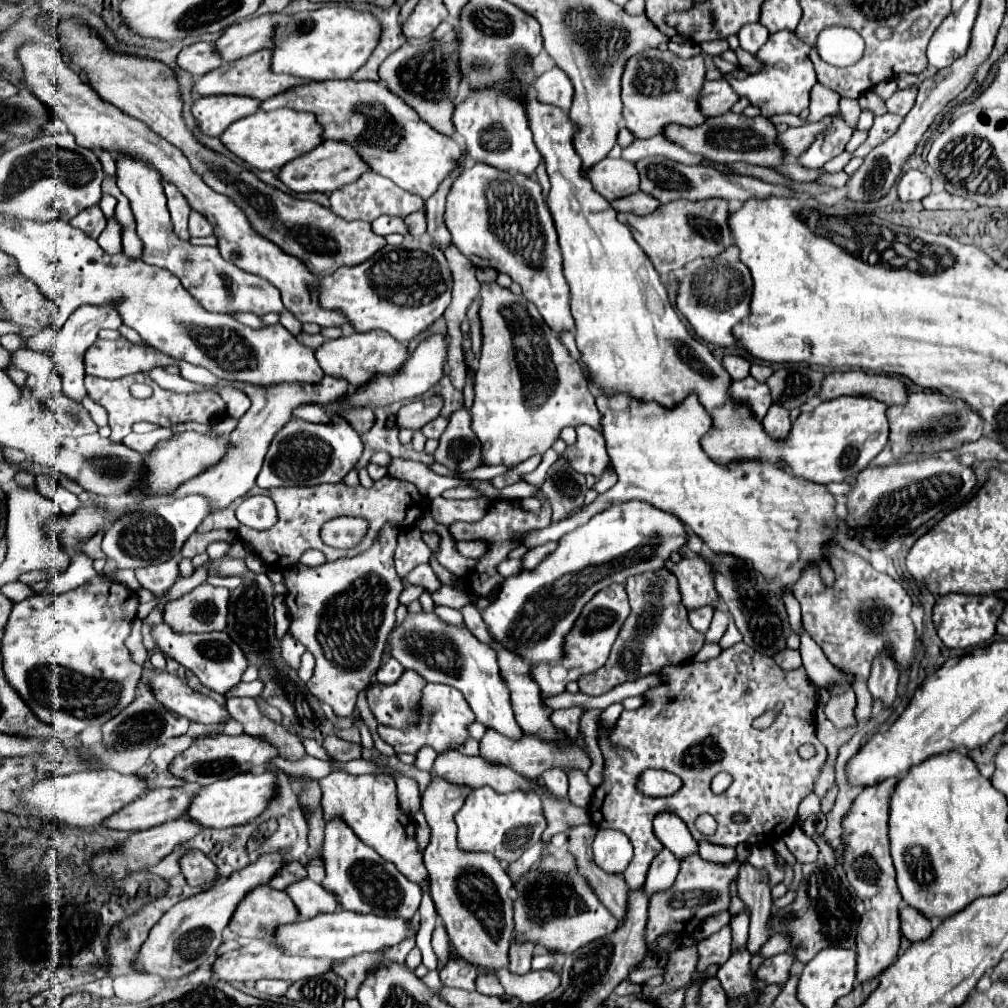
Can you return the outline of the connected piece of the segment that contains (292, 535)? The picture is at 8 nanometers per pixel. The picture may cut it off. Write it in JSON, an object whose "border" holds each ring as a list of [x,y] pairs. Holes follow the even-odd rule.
{"border":[[[385,475],[383,479],[375,481],[369,489],[363,487],[363,485],[349,487],[345,483],[323,483],[323,485],[315,485],[315,487],[275,487],[271,489],[253,487],[245,497],[259,494],[271,497],[277,505],[279,521],[273,525],[273,529],[253,531],[245,525],[239,525],[239,521],[235,517],[235,507],[241,503],[241,499],[237,499],[227,509],[205,517],[197,531],[205,533],[205,531],[211,531],[211,529],[235,529],[239,533],[239,537],[255,549],[255,553],[265,561],[267,567],[279,567],[281,565],[281,569],[291,567],[293,563],[297,563],[301,553],[307,551],[307,549],[323,551],[327,561],[337,561],[341,557],[349,557],[349,551],[357,551],[357,555],[359,555],[359,553],[367,551],[373,545],[373,541],[377,539],[383,525],[389,523],[397,529],[403,529],[403,527],[415,525],[419,521],[419,517],[427,511],[427,503],[423,501],[417,487],[409,481],[403,481],[403,479],[397,479],[397,477],[391,477],[391,475]],[[339,515],[361,515],[363,519],[369,521],[369,531],[367,531],[365,539],[355,549],[349,549],[349,551],[335,549],[335,547],[325,545],[319,537],[321,525],[325,521],[333,519],[333,517],[339,517]]]}

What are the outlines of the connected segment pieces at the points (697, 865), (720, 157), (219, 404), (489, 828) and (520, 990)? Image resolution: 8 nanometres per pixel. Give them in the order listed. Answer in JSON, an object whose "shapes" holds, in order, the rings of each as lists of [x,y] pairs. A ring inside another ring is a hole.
{"shapes":[[[[689,855],[681,861],[681,867],[689,867],[689,869],[681,869],[675,883],[671,885],[671,889],[667,891],[659,891],[651,897],[651,907],[649,907],[649,923],[645,927],[645,943],[647,943],[647,951],[649,951],[649,943],[655,943],[661,935],[667,933],[675,933],[677,937],[687,937],[691,933],[695,933],[701,923],[719,913],[729,909],[729,901],[731,901],[731,893],[729,893],[729,885],[737,881],[739,877],[739,861],[731,861],[731,863],[711,863],[711,861],[703,861],[699,855]],[[685,927],[693,927],[689,929],[689,933],[683,933]]],[[[725,113],[719,117],[707,117],[703,125],[697,127],[685,127],[671,123],[665,127],[663,137],[675,145],[681,145],[689,153],[697,153],[703,159],[709,161],[719,161],[719,163],[751,163],[751,165],[761,165],[761,167],[773,167],[779,165],[783,159],[783,151],[777,145],[777,131],[771,125],[767,117],[755,117],[749,119],[745,115],[735,115],[735,113]]],[[[137,373],[137,375],[127,375],[125,379],[97,379],[97,377],[85,377],[85,387],[87,393],[93,397],[95,403],[103,405],[109,413],[109,425],[111,425],[111,441],[121,443],[125,435],[131,433],[133,423],[137,421],[149,421],[149,423],[157,423],[161,427],[173,427],[175,423],[183,423],[183,421],[197,421],[197,423],[209,423],[211,419],[219,417],[225,413],[225,401],[213,393],[213,391],[205,391],[205,393],[173,393],[173,391],[165,391],[161,389],[149,375],[145,373]],[[133,383],[147,383],[153,387],[153,395],[149,399],[135,399],[129,393],[129,387]]],[[[491,787],[475,789],[467,795],[465,805],[455,815],[457,843],[463,851],[483,851],[495,855],[501,863],[517,861],[525,849],[537,843],[547,827],[541,799],[535,793],[497,793]]],[[[505,967],[499,969],[497,979],[499,983],[503,983],[505,993],[517,995],[523,1003],[533,1003],[543,999],[545,995],[553,993],[561,981],[561,977],[553,971],[531,971],[529,975],[517,977],[517,975],[511,975]]]]}

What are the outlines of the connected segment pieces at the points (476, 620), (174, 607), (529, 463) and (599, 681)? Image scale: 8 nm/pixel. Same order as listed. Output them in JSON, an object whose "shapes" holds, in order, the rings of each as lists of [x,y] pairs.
{"shapes":[[[[467,603],[467,605],[465,605],[465,607],[461,607],[459,611],[461,611],[463,619],[465,619],[465,625],[469,627],[469,631],[471,631],[473,635],[477,635],[477,639],[479,639],[479,641],[495,645],[495,641],[491,639],[491,635],[489,635],[489,631],[487,631],[487,627],[485,627],[485,621],[481,619],[481,613],[477,611],[477,607],[475,607],[475,605]]],[[[203,583],[191,593],[165,603],[165,623],[177,633],[223,631],[227,625],[229,589]]],[[[533,455],[523,463],[520,463],[518,466],[518,481],[520,480],[521,476],[524,474],[528,474],[532,471],[534,471],[539,463],[542,460],[542,455]]],[[[669,569],[647,571],[645,575],[627,579],[627,595],[631,613],[619,631],[607,663],[599,671],[579,679],[579,689],[585,695],[603,695],[615,685],[645,677],[671,661],[691,659],[705,643],[705,635],[697,633],[687,621],[687,609],[681,605],[677,577]]]]}

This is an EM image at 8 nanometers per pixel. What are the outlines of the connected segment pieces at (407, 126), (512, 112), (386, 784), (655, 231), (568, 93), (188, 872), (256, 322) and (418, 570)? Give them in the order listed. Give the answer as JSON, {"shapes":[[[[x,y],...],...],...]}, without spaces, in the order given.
{"shapes":[[[[341,79],[305,83],[261,103],[265,111],[279,107],[315,113],[317,121],[325,127],[325,139],[351,143],[375,173],[389,177],[401,189],[423,199],[429,199],[439,189],[443,179],[459,167],[463,157],[463,147],[455,137],[433,131],[433,127],[429,127],[429,123],[425,123],[399,95],[393,95],[383,81]]],[[[495,89],[469,93],[467,99],[453,111],[453,125],[465,139],[465,151],[475,163],[485,163],[501,171],[519,171],[525,173],[525,177],[533,177],[535,169],[543,161],[535,147],[525,109],[513,95]]],[[[335,769],[327,777],[323,777],[319,785],[323,791],[321,805],[325,811],[325,819],[331,819],[341,813],[341,817],[363,843],[375,849],[383,859],[391,861],[409,881],[417,883],[423,891],[429,889],[429,875],[423,865],[423,851],[419,849],[415,839],[415,821],[399,807],[393,777],[371,773],[351,775],[343,769]]],[[[725,199],[705,201],[671,201],[657,211],[637,217],[633,213],[617,213],[617,219],[631,227],[635,241],[651,259],[659,275],[675,271],[699,257],[715,257],[731,245],[731,231],[727,225],[729,207]]],[[[553,67],[551,71],[543,73],[537,81],[535,81],[535,91],[537,91],[537,99],[541,103],[551,103],[561,107],[565,113],[571,107],[573,101],[573,85],[569,81],[569,77],[565,75],[565,71],[561,71],[559,67]]],[[[189,851],[181,859],[181,871],[191,887],[207,885],[217,879],[217,867],[201,851]]],[[[237,313],[237,315],[233,315],[233,319],[237,319],[239,323],[243,323],[243,325],[249,325],[249,327],[263,327],[265,323],[257,317],[257,315],[253,315],[253,313]]],[[[425,563],[425,565],[421,565],[421,567],[415,567],[415,569],[405,577],[405,581],[413,583],[413,585],[423,585],[427,591],[435,591],[435,589],[441,587],[441,581],[437,579],[437,575],[433,573],[433,569],[431,569],[429,563]]]]}

